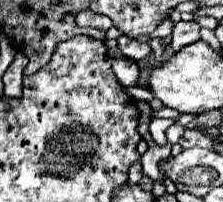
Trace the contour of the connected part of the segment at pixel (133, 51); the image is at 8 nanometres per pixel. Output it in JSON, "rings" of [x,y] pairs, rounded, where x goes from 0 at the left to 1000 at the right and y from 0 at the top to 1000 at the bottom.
{"rings":[[[543,178],[534,198],[534,238],[552,248],[561,277],[578,277],[587,297],[623,307],[623,297],[650,297],[686,248],[668,228],[668,208],[623,208],[623,198],[578,198],[578,178]]]}

